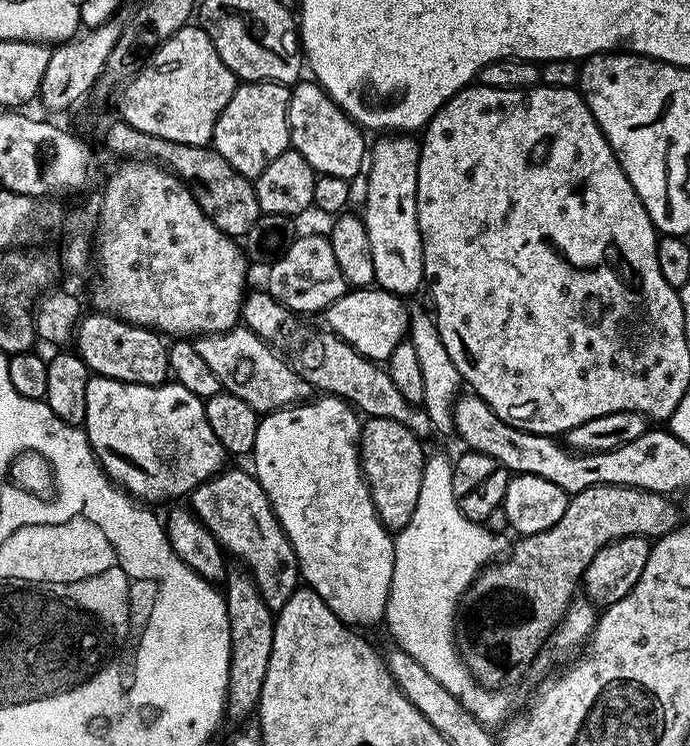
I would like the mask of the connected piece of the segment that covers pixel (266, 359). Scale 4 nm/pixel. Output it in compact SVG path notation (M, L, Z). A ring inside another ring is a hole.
M266 290L249 291L245 295L244 303L241 305L241 319L259 336L255 336L248 328L237 326L228 332L212 332L208 336L199 337L195 345L203 361L210 366L215 378L218 378L221 389L234 394L234 398L242 398L242 402L246 402L246 406L253 408L256 413L276 412L279 408L291 408L294 404L307 401L313 395L312 384L318 384L323 391L354 404L356 410L365 417L390 418L392 421L402 422L422 440L427 440L435 432L436 424L433 418L424 411L426 409L423 407L406 402L406 398L394 386L385 367L358 354L353 347L332 332L321 330L318 334L312 333L304 323L300 322L301 317L297 313L282 306ZM263 339L288 352L297 352L296 364L304 376L299 376Z

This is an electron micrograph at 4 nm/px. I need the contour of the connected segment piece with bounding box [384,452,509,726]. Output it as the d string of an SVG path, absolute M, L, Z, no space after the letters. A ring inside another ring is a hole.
M440 452L434 453L433 456L431 453L425 459L422 487L418 490L418 506L414 506L410 522L406 522L406 526L399 529L394 536L394 574L390 582L384 620L398 647L410 653L418 662L422 662L426 671L434 674L434 678L438 678L438 682L442 682L442 686L446 686L446 690L450 690L450 694L454 694L454 698L458 698L458 702L462 702L466 710L476 715L485 726L500 723L503 725L509 719L509 693L484 687L464 664L458 647L458 613L462 608L464 591L472 585L483 569L505 551L504 540L498 533L491 532L481 521L466 518L466 514L458 510L458 502L454 502L452 466L453 461L447 460Z

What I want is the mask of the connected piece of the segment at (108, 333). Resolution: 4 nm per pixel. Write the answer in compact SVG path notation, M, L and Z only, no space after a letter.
M106 312L89 313L76 325L74 337L75 351L86 362L89 373L131 384L163 384L169 379L169 345L161 333L129 324Z

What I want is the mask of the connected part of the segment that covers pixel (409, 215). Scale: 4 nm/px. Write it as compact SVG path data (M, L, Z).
M384 134L370 148L370 163L366 168L368 193L364 196L362 219L369 234L370 251L373 254L375 283L386 292L395 292L401 298L425 283L422 234L418 230L418 206L416 205L416 183L418 182L419 143L408 134Z

